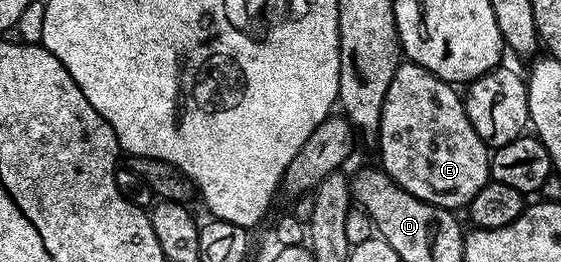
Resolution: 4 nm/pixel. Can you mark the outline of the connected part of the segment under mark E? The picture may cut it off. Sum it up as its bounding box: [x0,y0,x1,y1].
[379,63,491,211]

